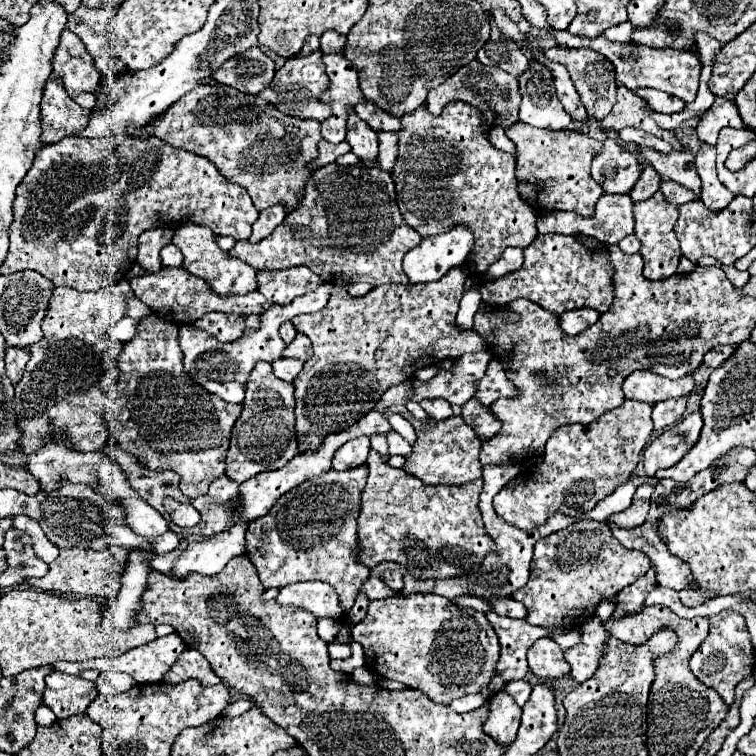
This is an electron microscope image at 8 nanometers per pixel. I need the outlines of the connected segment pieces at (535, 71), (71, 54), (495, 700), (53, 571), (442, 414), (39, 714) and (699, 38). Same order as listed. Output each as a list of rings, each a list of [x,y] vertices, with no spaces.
[[[530,62],[530,68],[520,74],[520,122],[534,128],[564,130],[572,118],[560,106],[554,92],[554,80],[546,66],[540,62]]]
[[[70,30],[62,32],[52,66],[54,70],[50,80],[60,80],[72,98],[82,92],[96,92],[100,84],[100,74],[94,68],[90,54],[86,52],[82,40]]]
[[[500,690],[490,698],[490,714],[484,720],[484,734],[492,736],[500,746],[508,746],[516,738],[522,708],[514,698]]]
[[[108,546],[104,550],[66,548],[66,550],[60,550],[60,556],[50,564],[50,570],[44,578],[32,578],[32,582],[28,584],[44,592],[92,596],[102,602],[110,602],[112,598],[116,598],[120,590],[120,578],[124,572],[126,556],[128,556],[128,550],[122,546]]]
[[[422,400],[420,406],[434,420],[444,420],[444,418],[452,416],[452,408],[450,408],[450,404],[446,400]]]
[[[42,704],[42,706],[36,710],[36,724],[38,724],[38,726],[52,726],[52,722],[56,722],[54,712]]]
[[[696,32],[696,42],[698,42],[698,54],[700,54],[700,60],[702,60],[702,68],[712,68],[712,58],[714,54],[720,50],[722,44],[718,44],[712,36],[704,34],[704,32]]]

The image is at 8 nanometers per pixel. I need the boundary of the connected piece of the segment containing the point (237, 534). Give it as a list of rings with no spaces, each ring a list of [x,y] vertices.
[[[240,524],[236,528],[230,528],[222,534],[216,534],[212,536],[210,540],[198,540],[198,542],[188,542],[186,548],[182,550],[182,554],[174,560],[174,552],[172,554],[164,554],[164,556],[154,556],[152,558],[152,568],[156,572],[162,572],[162,574],[168,574],[168,576],[174,576],[174,578],[186,578],[188,574],[202,574],[202,576],[214,576],[218,574],[232,558],[244,554],[246,550],[246,524]]]

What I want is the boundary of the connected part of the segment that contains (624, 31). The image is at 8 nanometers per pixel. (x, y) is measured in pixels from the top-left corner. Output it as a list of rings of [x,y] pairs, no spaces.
[[[622,22],[620,26],[614,26],[604,32],[604,38],[614,42],[630,42],[632,40],[632,26],[628,22]]]

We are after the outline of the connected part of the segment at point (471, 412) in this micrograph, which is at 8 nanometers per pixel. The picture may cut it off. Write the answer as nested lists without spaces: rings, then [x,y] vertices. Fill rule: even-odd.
[[[476,398],[468,400],[462,406],[462,418],[482,442],[490,440],[500,430],[500,422],[494,418],[492,410],[486,406],[480,406],[480,402]]]

